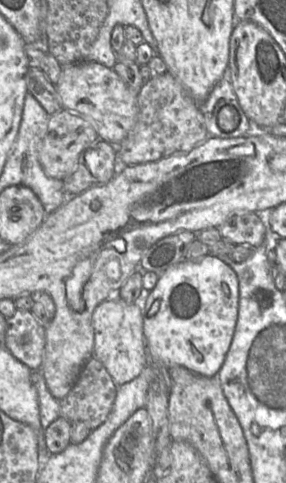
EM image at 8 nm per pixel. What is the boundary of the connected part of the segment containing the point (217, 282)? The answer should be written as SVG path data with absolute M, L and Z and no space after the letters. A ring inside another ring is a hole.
M212 254L200 260L184 259L160 275L155 287L146 292L142 312L143 334L149 356L164 366L182 366L205 377L216 377L229 350L238 317L239 282L234 270Z

